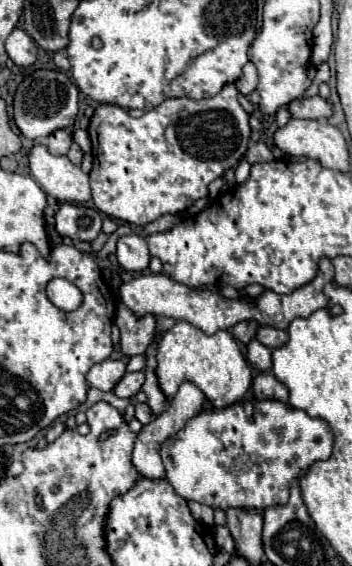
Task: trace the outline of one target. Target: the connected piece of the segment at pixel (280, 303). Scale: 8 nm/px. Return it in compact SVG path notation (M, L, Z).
M322 259L320 261L320 269L318 275L298 287L296 291L288 293L288 295L278 295L274 291L264 291L260 297L256 299L226 299L220 295L218 289L194 289L188 285L182 285L174 279L170 279L164 273L148 273L148 275L138 275L134 277L130 283L124 283L120 287L120 301L132 309L136 315L146 315L146 313L154 313L156 317L172 317L172 319L184 319L192 325L196 325L198 329L202 329L204 333L212 335L220 329L232 329L236 323L240 321L256 321L258 325L270 325L276 329L288 329L288 325L302 317L308 319L314 311L318 309L328 309L328 297L324 295L324 285L326 283L334 283L334 267L330 259Z

